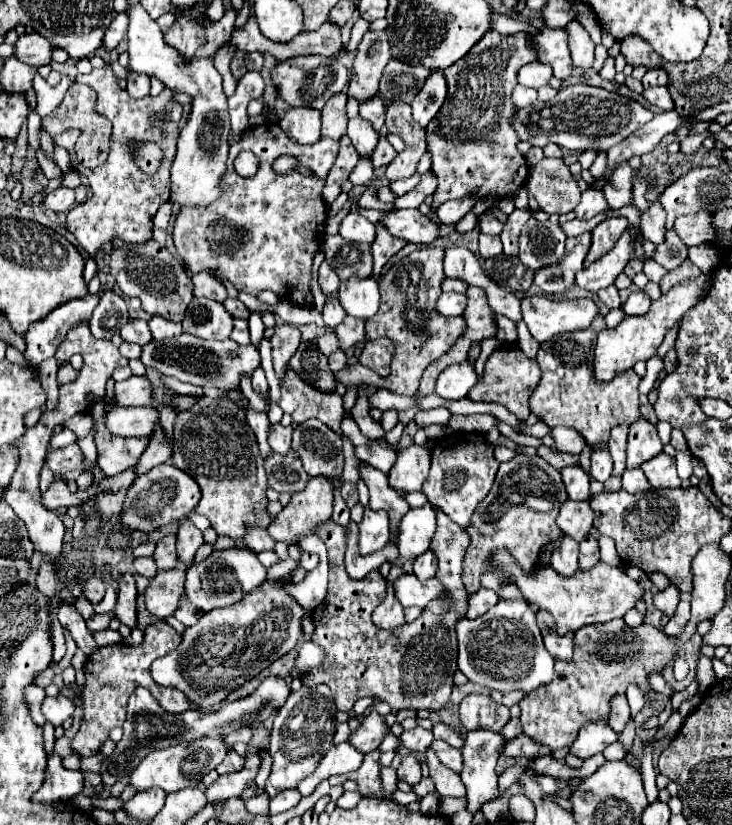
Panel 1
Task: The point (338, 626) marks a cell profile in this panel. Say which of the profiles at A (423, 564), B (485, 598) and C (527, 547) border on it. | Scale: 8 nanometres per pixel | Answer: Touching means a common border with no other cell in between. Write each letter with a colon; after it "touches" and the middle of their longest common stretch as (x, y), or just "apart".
A: touches (436, 560)
B: touches (467, 605)
C: touches (463, 561)

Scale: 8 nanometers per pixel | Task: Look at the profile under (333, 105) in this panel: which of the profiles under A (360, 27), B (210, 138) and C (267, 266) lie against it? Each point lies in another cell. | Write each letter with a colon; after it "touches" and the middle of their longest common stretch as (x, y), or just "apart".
A: apart
B: apart
C: touches (330, 138)

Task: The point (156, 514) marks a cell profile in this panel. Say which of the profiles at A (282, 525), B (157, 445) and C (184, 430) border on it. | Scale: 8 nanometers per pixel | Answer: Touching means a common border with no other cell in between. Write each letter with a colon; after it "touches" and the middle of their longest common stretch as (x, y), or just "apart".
A: apart
B: touches (152, 468)
C: touches (190, 477)

